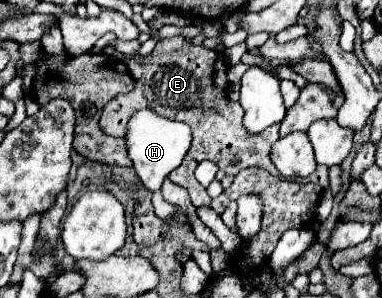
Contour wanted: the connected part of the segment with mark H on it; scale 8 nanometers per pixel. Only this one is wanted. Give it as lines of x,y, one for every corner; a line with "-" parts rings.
142,109
142,111
132,115
132,119
128,123
126,141
128,141
128,157
132,159
140,181
144,183
146,189
158,191
164,177
172,169
176,169
178,163
182,163
184,155
188,153
192,133
190,133
190,127
186,123
170,121
170,119
164,119
156,113
152,113
150,109

